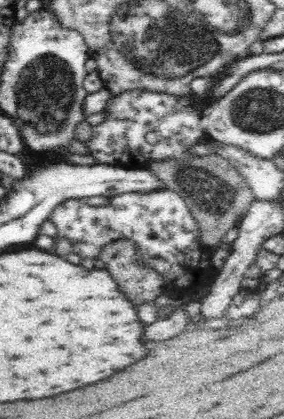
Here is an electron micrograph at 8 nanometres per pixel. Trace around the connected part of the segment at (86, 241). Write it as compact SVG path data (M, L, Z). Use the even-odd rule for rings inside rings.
M162 187L152 190L152 193L124 193L116 195L103 206L92 206L74 199L63 201L51 211L50 220L56 226L58 237L67 239L72 243L72 253L80 255L82 259L98 259L103 247L116 240L130 240L134 242L136 260L152 270L158 272L164 280L164 292L182 301L198 299L199 291L210 287L218 271L212 266L213 249L203 244L196 218L190 212L186 199L175 191Z

